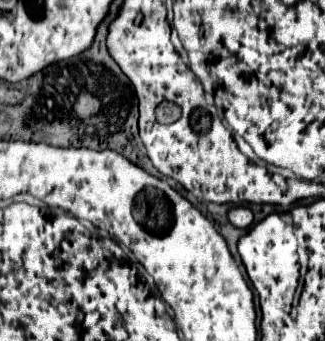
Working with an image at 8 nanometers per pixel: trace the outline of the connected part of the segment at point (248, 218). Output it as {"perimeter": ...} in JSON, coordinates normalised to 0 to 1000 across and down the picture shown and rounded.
{"perimeter":[[[720,607],[720,613],[708,613],[702,642],[708,642],[714,660],[726,660],[738,672],[763,672],[775,660],[775,648],[782,648],[782,630],[775,630],[775,619],[763,607]]]}

